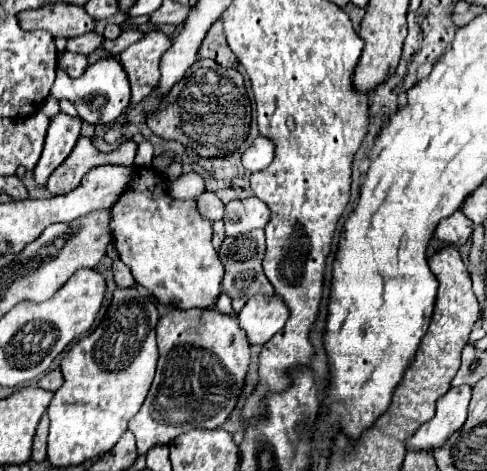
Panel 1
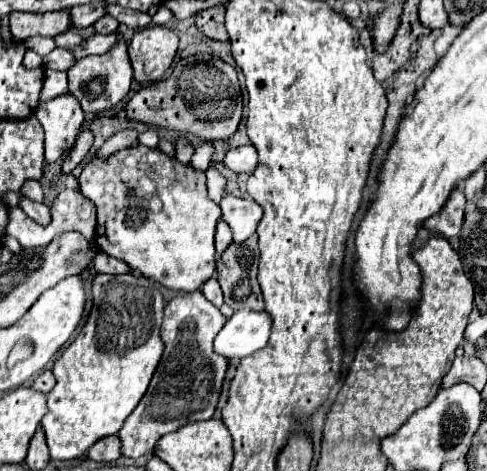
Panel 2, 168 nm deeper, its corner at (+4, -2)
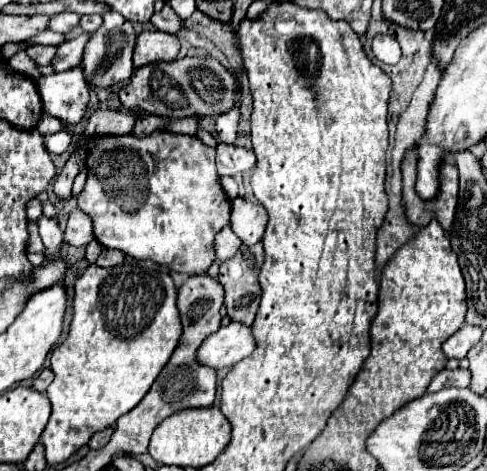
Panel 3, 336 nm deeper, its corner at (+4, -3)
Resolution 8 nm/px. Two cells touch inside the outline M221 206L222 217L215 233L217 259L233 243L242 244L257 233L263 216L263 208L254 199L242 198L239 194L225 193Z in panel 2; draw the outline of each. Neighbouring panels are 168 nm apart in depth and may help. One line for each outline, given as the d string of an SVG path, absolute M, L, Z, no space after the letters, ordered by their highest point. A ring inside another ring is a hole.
M225 193L219 206L222 210L221 219L232 230L233 243L242 244L257 233L263 208L254 199L242 198L235 193Z
M219 220L215 233L215 249L217 259L222 257L223 252L228 249L228 246L233 244L233 233L228 224L224 220Z

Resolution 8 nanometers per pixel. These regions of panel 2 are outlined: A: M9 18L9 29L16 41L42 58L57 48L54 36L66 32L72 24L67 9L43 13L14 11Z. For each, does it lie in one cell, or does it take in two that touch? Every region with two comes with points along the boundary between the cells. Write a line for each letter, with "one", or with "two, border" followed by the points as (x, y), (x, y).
A: two, border (52, 38), (47, 35), (33, 35), (22, 42)

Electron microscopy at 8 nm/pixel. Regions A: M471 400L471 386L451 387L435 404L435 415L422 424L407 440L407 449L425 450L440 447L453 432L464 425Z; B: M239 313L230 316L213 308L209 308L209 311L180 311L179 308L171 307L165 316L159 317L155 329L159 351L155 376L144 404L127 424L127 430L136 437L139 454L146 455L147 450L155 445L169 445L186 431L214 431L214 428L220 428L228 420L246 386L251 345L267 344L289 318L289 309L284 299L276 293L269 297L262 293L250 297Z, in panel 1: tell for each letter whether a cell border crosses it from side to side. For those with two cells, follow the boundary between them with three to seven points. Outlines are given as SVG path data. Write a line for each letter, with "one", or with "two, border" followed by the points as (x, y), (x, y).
A: one
B: two, border (237, 316), (241, 330), (251, 344)

